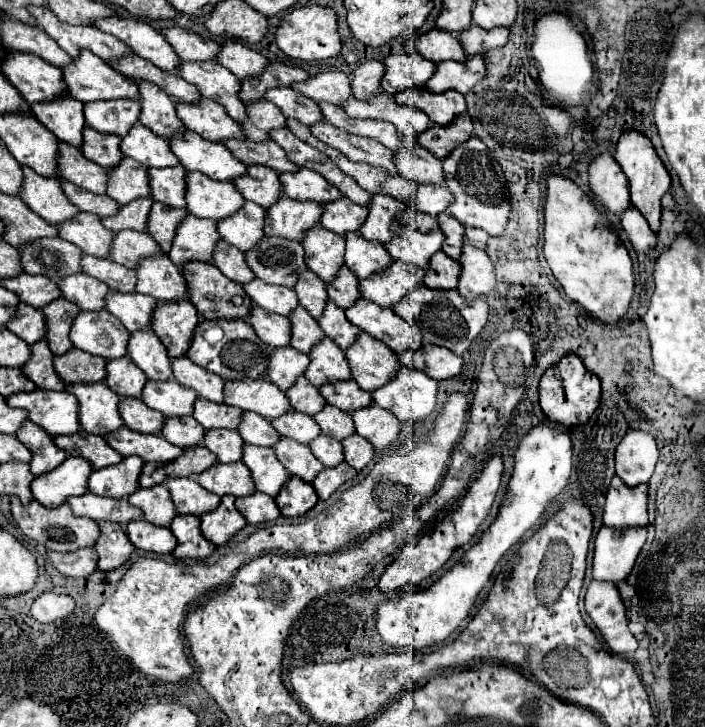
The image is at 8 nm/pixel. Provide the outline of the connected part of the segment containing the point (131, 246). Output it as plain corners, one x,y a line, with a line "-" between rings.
126,229
114,235
112,251
110,251
112,261
128,269
136,269
142,259
154,257
154,255
164,255
164,253
160,251
160,245
148,233

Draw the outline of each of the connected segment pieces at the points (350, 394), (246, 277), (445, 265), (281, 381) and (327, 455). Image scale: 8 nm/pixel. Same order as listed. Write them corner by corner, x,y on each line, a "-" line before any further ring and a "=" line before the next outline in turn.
354,381
332,383
326,387
320,387
320,393
328,405
334,405
348,413
352,413
356,409
366,409
374,403
372,395
368,391
362,391
=
222,241
218,243
218,247
214,249
214,265
232,281
244,285
248,281
252,281
256,275
254,271
248,267
246,257
242,251
238,251
238,247
=
438,253
434,255
434,259
430,261
430,271
426,273
424,285
430,289
442,289
442,291
450,291
458,287
458,277
460,277
460,265
454,263
454,259
450,259
446,253
=
282,347
270,353
270,371
266,373
274,385
286,391
296,383
300,375
304,375
308,363
310,363
308,355
294,351
294,347
=
318,435
318,439
314,439
310,443
310,449
324,467
336,467
338,463
344,461
342,443
336,439
330,439
326,435

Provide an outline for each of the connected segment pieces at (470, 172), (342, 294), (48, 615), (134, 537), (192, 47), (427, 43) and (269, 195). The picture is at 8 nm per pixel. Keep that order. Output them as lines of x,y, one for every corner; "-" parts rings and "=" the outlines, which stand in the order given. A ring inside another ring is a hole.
472,137
462,147
456,147
446,159
444,159
444,175
446,175
446,187
454,195
454,203
450,205
452,217
456,217
460,223
468,227
484,229
490,235
502,235
508,225
510,217
510,191
504,177
502,167
498,161
490,155
488,147
478,139
=
342,267
334,283
328,283
328,297
342,309
352,307
360,299
358,277
348,267
=
42,593
32,605
32,617
40,623
54,623
72,615
76,603
66,593
=
144,519
128,523
126,533
130,541
134,543
134,547
152,551
158,555
170,555
176,547
176,539
168,527
154,527
152,523
146,523
=
172,27
164,31
166,41
178,51
182,61
216,61
220,53
220,45
212,39
202,39
196,33
=
432,29
424,35
420,35
418,39
412,41
412,45
424,59
430,59
432,63
442,63
442,61
464,63
466,61
466,57
454,57
454,55
464,55
458,35
442,31
442,29
-
444,55
446,55
446,59
444,59
=
248,167
246,177
236,179
234,185
244,199
254,201
264,209
272,207
282,197
282,183
278,173
266,167

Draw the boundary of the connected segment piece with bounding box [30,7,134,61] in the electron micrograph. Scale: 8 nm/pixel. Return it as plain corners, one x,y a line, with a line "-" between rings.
30,7
30,13
36,17
38,25
72,57
78,59
82,49
90,49
94,55
102,57
104,61
118,61
122,57
134,55
126,43
114,39
110,33
102,33
96,27
76,27
60,21
50,9
44,7

